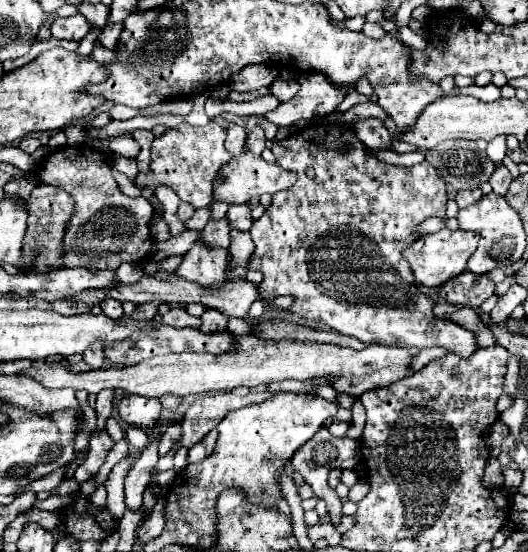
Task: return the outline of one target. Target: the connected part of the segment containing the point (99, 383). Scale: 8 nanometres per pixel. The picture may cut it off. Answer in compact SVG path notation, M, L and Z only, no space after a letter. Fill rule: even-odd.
M234 335L232 341L236 343L236 351L230 355L210 355L210 353L178 353L178 355L160 355L146 361L140 361L130 367L108 367L96 369L86 373L72 373L62 365L42 365L30 367L22 371L22 375L30 375L40 381L44 387L72 387L72 389L86 389L88 393L100 393L102 389L122 389L126 393L148 395L148 397L162 397L164 393L174 395L194 395L194 393L218 393L218 391L232 391L234 387L246 385L266 385L272 381L282 379L298 379L310 381L314 377L330 377L330 385L348 395L362 395L368 389L386 387L394 381L400 381L410 375L412 355L408 349L398 347L382 347L370 345L362 351L342 347L342 345L328 345L316 341L266 341L254 335Z

